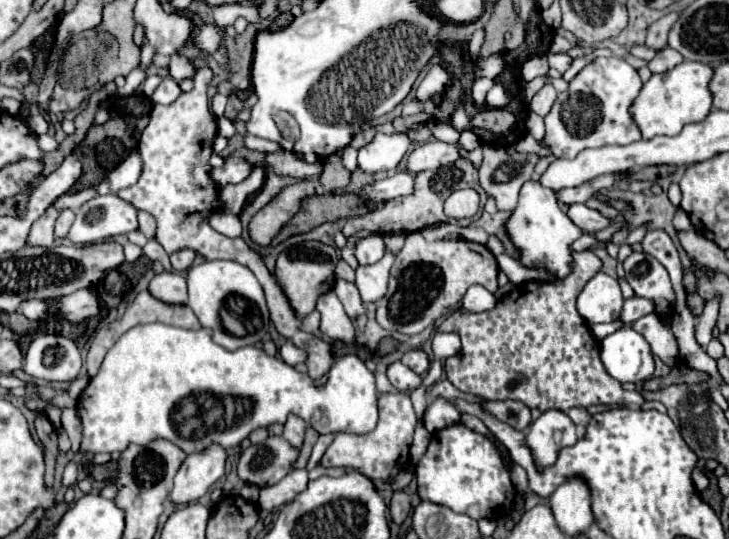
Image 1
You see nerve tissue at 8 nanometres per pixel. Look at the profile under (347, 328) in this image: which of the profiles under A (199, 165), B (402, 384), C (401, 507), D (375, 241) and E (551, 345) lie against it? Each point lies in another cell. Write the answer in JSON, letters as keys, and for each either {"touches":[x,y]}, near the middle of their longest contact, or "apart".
{"A":{"touches":[325,338]},"B":"apart","C":"apart","D":"apart","E":"apart"}

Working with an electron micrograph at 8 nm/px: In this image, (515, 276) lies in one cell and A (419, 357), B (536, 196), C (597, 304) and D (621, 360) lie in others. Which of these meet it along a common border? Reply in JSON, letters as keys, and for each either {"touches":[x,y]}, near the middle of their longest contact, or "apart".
{"A":"apart","B":{"touches":[532,269]},"C":"apart","D":"apart"}

